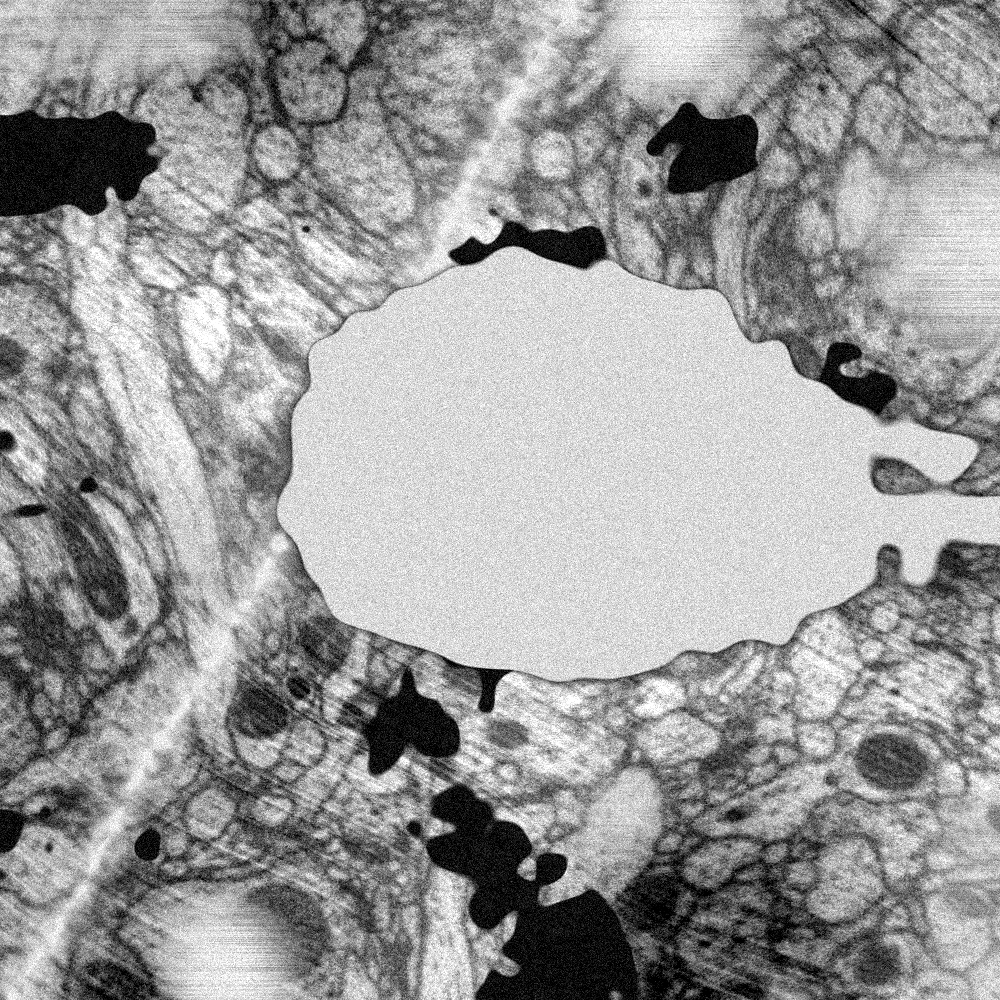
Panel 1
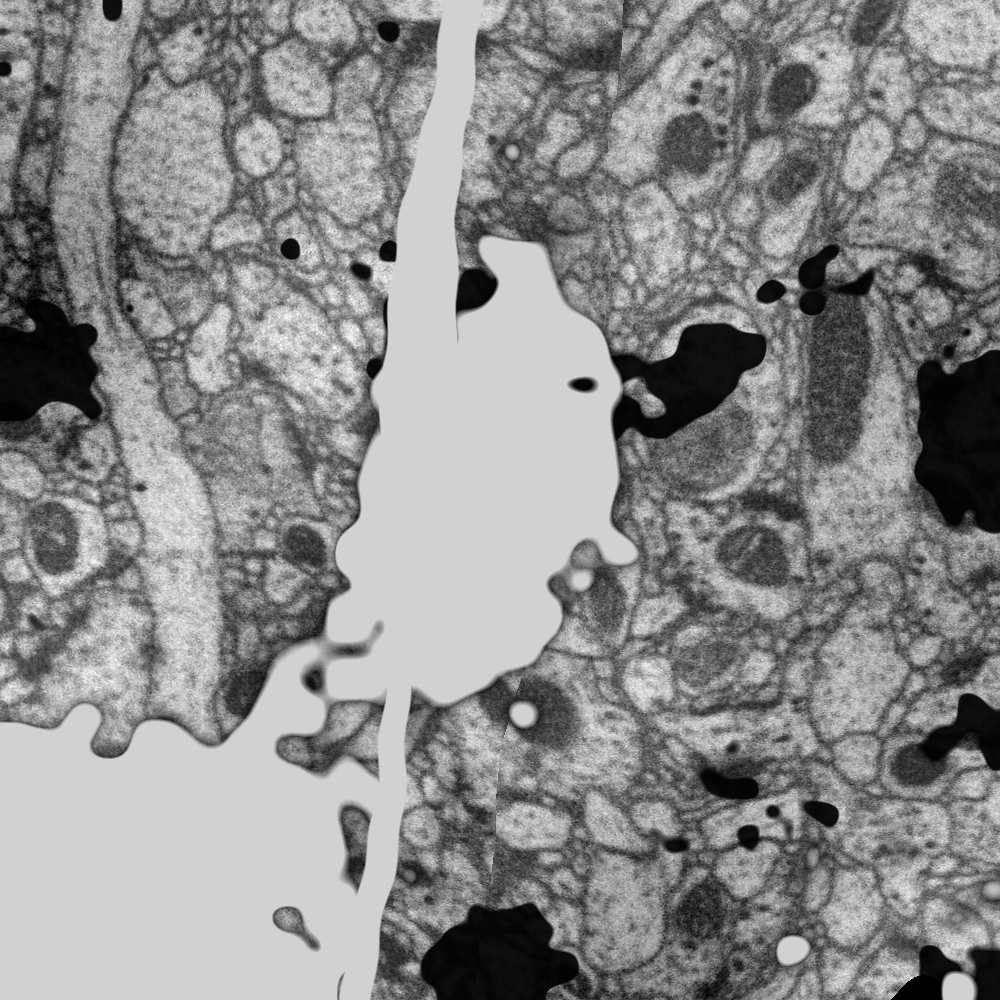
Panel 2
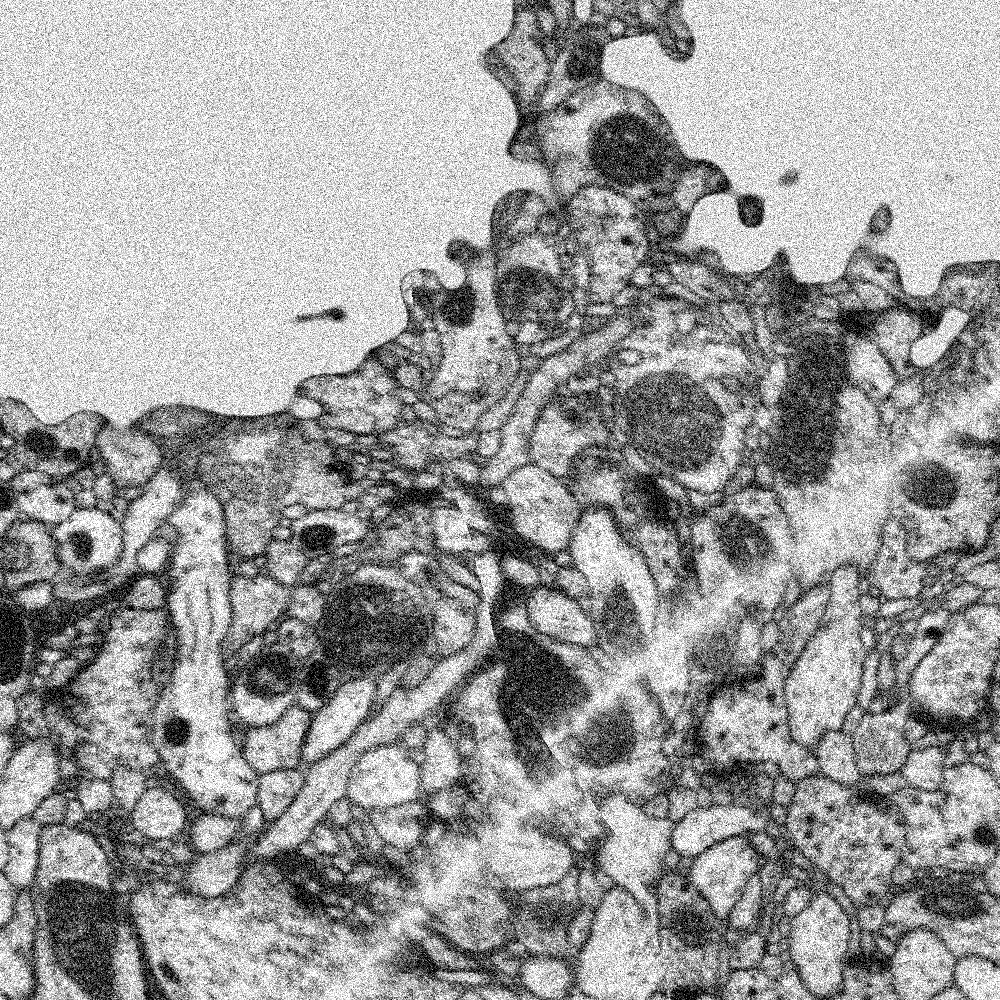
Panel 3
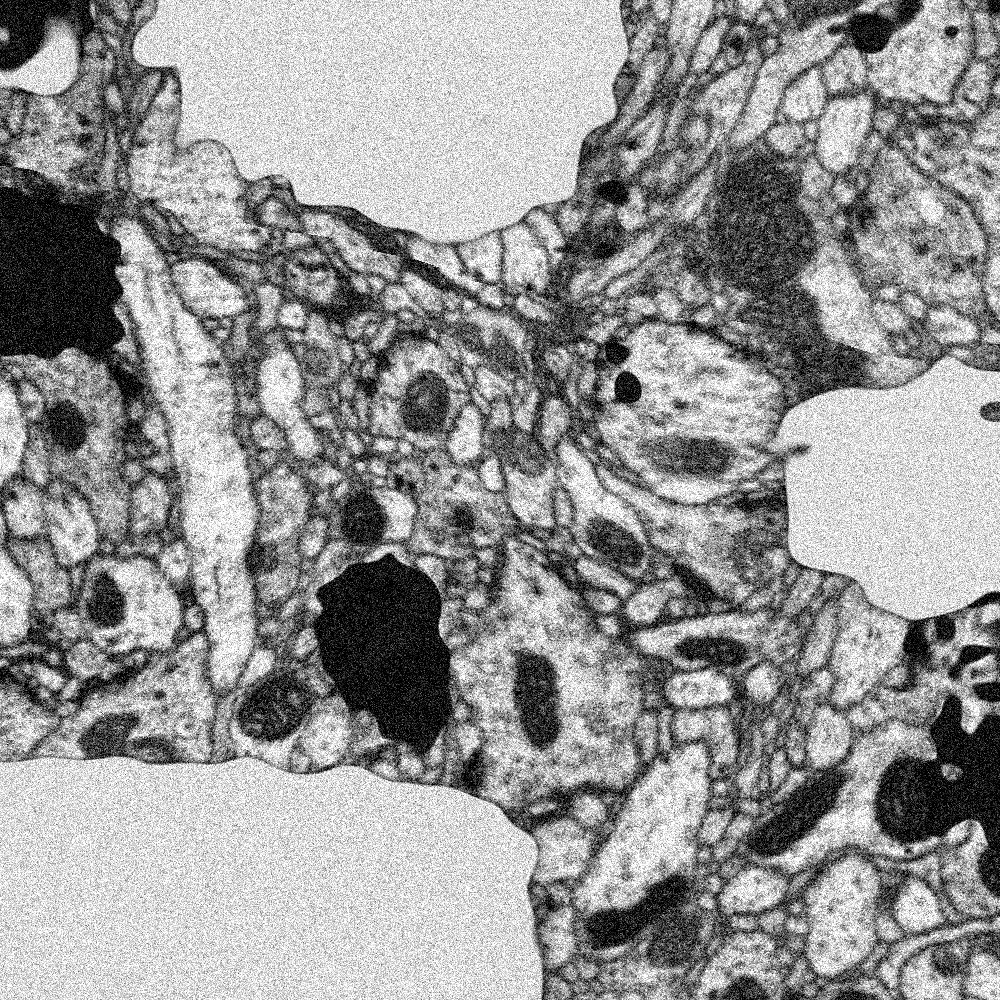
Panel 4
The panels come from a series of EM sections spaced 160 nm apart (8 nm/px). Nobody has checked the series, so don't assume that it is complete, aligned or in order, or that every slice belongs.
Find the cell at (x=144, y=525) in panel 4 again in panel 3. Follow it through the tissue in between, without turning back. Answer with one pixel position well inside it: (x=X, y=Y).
(x=132, y=460)

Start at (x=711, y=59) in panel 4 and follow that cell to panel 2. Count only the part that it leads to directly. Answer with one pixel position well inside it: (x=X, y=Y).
(x=735, y=13)

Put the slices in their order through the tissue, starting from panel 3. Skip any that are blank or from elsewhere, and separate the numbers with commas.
3, 2, 1, 4

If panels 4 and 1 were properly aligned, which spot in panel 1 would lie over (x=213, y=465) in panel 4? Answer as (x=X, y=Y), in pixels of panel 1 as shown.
(x=155, y=436)

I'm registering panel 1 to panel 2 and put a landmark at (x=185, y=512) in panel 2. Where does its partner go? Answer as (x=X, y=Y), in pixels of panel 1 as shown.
(x=194, y=510)

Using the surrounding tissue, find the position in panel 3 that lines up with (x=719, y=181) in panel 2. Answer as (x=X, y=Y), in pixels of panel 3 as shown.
(x=671, y=181)

